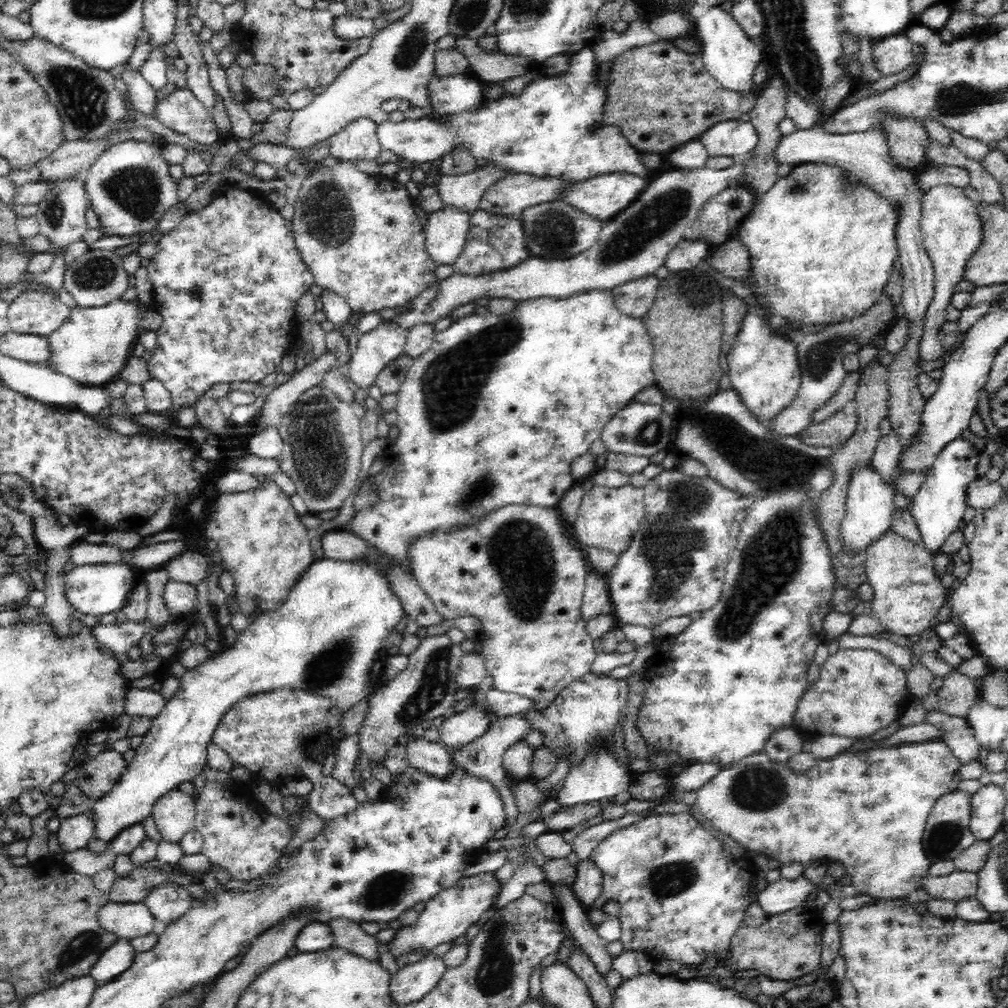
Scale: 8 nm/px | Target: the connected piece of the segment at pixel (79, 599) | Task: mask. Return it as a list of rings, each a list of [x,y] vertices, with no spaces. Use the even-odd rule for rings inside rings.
[[[104,561],[68,567],[65,572],[65,593],[72,608],[80,614],[102,616],[118,612],[126,604],[139,579],[135,569],[124,561]]]

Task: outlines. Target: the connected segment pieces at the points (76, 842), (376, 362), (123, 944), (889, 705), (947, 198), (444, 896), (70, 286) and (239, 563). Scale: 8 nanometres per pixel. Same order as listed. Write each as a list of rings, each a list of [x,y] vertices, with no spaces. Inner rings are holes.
[[[83,812],[76,816],[62,818],[56,834],[63,852],[84,848],[93,837],[91,814]]]
[[[383,320],[360,337],[345,373],[358,388],[368,390],[375,384],[378,373],[403,351],[406,337],[406,329],[392,320]]]
[[[120,938],[112,946],[109,946],[91,965],[90,978],[98,983],[98,986],[113,981],[120,976],[134,962],[135,951],[131,940]]]
[[[833,648],[820,666],[820,678],[808,684],[792,728],[807,737],[868,738],[898,721],[910,704],[907,672],[872,649]]]
[[[934,185],[928,188],[921,200],[921,234],[923,246],[933,261],[936,291],[929,311],[926,312],[926,332],[922,340],[920,355],[923,360],[936,360],[945,352],[938,340],[939,329],[947,322],[947,309],[956,292],[956,284],[963,279],[963,268],[967,259],[976,252],[983,240],[982,222],[977,205],[954,185]]]
[[[493,872],[480,873],[474,876],[462,877],[453,887],[442,890],[426,902],[422,912],[419,912],[416,924],[400,927],[392,942],[387,943],[391,955],[396,959],[400,954],[416,952],[416,950],[432,950],[436,946],[455,941],[466,935],[470,926],[481,922],[486,917],[486,910],[492,908],[495,898],[500,892],[499,882]]]
[[[112,250],[88,251],[80,256],[74,265],[66,268],[63,286],[72,294],[78,307],[101,307],[112,300],[116,300],[126,292],[128,288],[128,271],[123,266],[122,257]]]
[[[262,478],[266,480],[266,486],[258,488],[258,490],[250,490],[248,492],[242,491],[242,494],[230,494],[230,493],[219,493],[220,498],[216,499],[216,506],[213,506],[210,510],[206,511],[205,519],[206,526],[204,526],[203,533],[206,538],[217,542],[217,546],[220,551],[221,566],[223,570],[229,572],[234,577],[235,582],[235,594],[236,601],[239,604],[239,612],[245,613],[247,617],[253,617],[254,614],[262,612],[263,609],[276,609],[279,605],[286,600],[287,593],[290,592],[291,588],[298,582],[300,576],[306,569],[315,562],[314,555],[312,554],[312,548],[310,548],[310,536],[308,536],[308,530],[306,526],[298,520],[298,514],[296,510],[292,508],[290,504],[290,498],[288,495],[282,494],[280,488],[268,480],[268,478]]]

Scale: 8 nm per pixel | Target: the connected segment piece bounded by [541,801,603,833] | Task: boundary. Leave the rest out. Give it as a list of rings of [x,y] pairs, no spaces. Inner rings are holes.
[[[592,802],[587,804],[576,804],[570,808],[563,808],[556,811],[552,816],[543,818],[541,821],[546,825],[546,833],[563,833],[574,828],[580,822],[602,814],[603,802]]]

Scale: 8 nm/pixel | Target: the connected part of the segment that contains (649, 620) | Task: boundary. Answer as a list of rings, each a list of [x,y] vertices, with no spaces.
[[[678,468],[664,469],[659,475],[646,481],[645,486],[645,515],[634,533],[634,538],[630,546],[618,555],[617,562],[607,577],[607,592],[610,595],[610,600],[613,605],[613,613],[618,623],[633,624],[634,626],[645,626],[646,628],[654,628],[660,622],[664,622],[666,618],[676,618],[676,616],[693,615],[697,612],[702,612],[704,609],[710,608],[719,600],[720,593],[722,592],[722,584],[726,574],[727,564],[730,562],[731,555],[735,549],[735,539],[730,535],[730,525],[734,520],[737,511],[750,507],[757,497],[761,497],[762,493],[759,490],[751,495],[744,495],[732,489],[726,488],[719,483],[719,481],[711,477],[691,477],[683,473]]]

